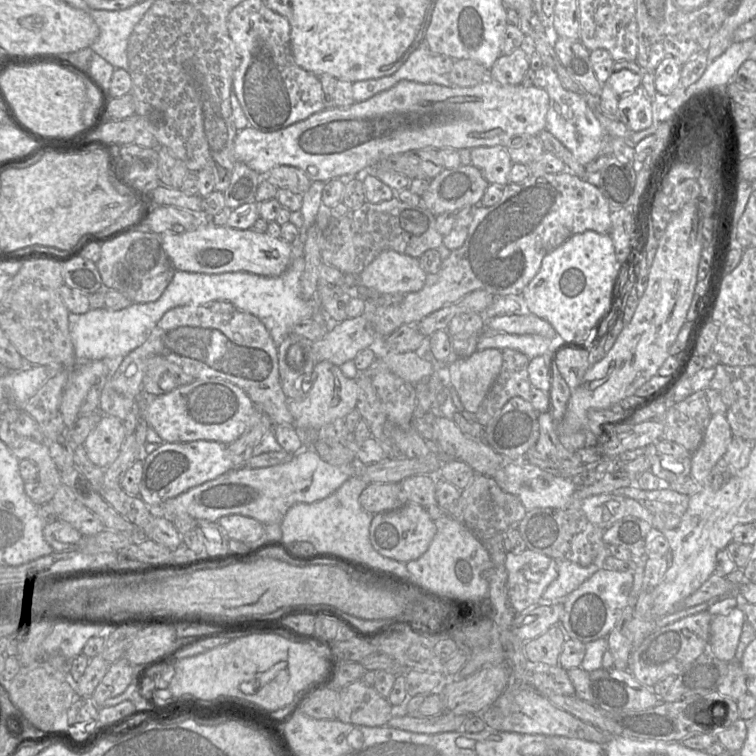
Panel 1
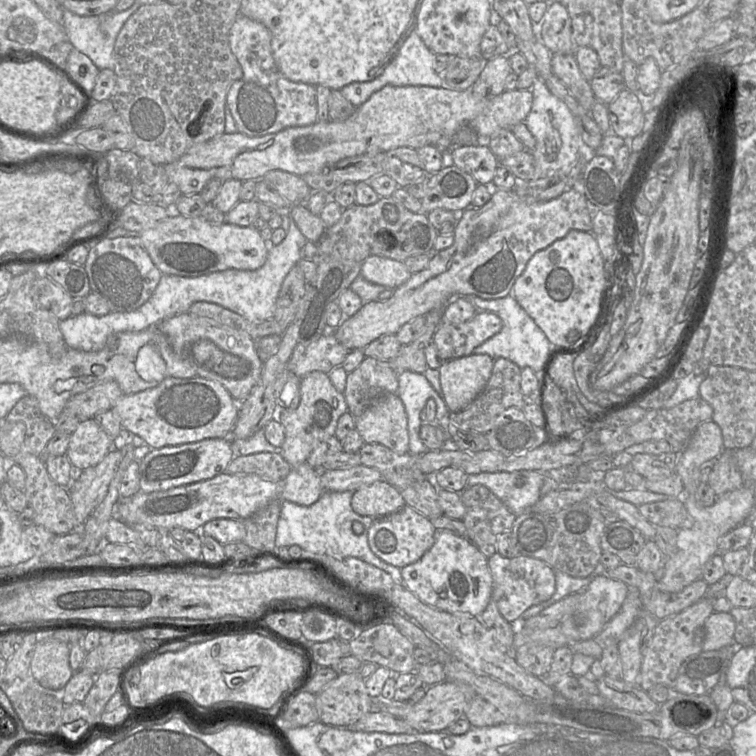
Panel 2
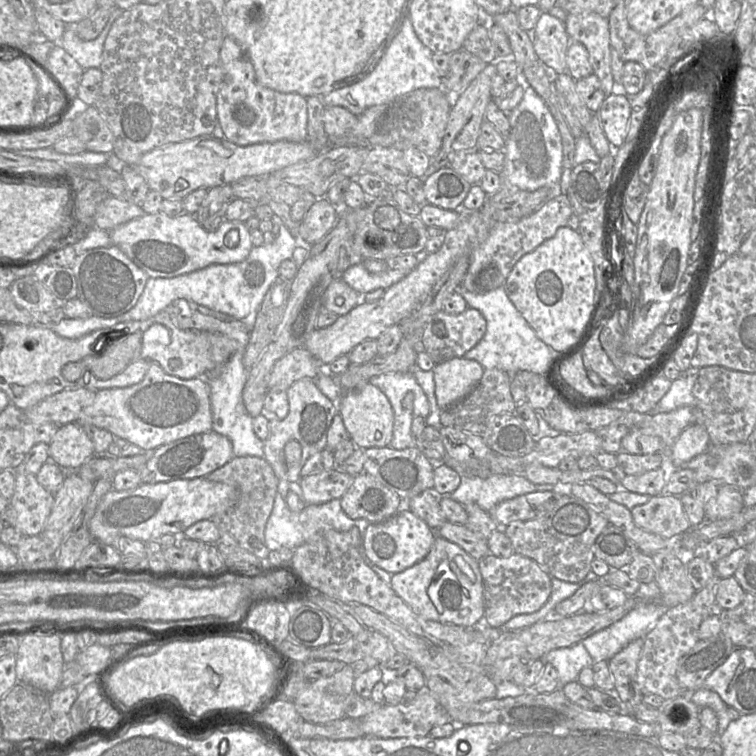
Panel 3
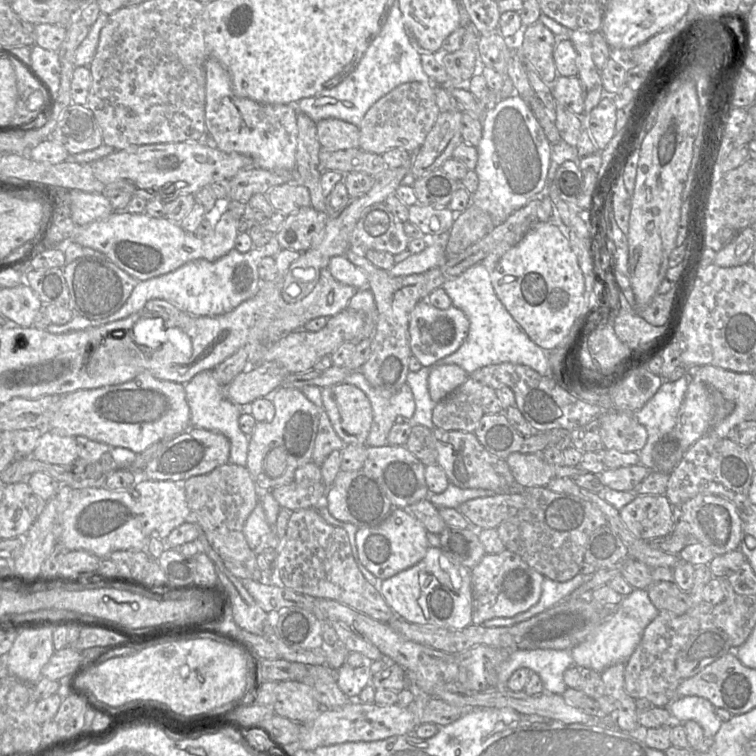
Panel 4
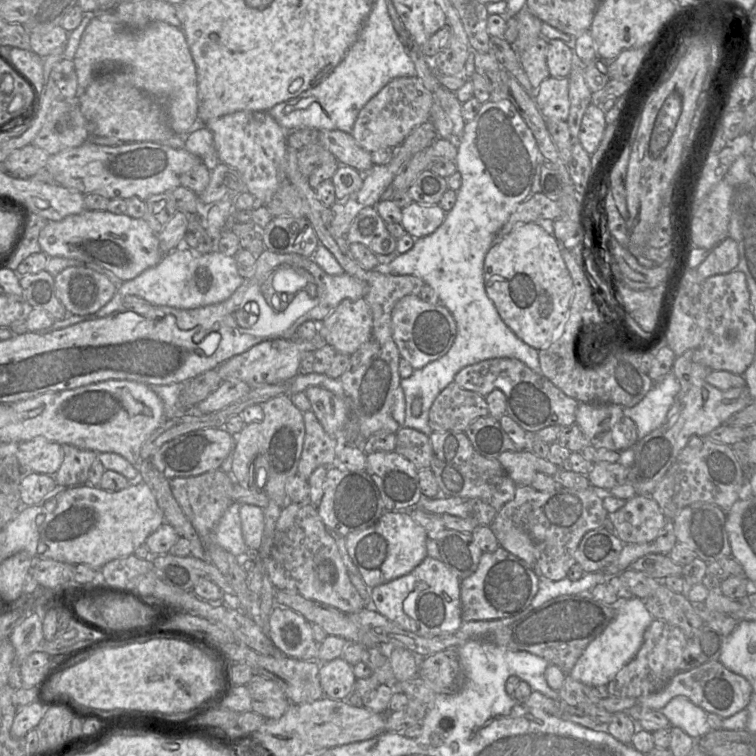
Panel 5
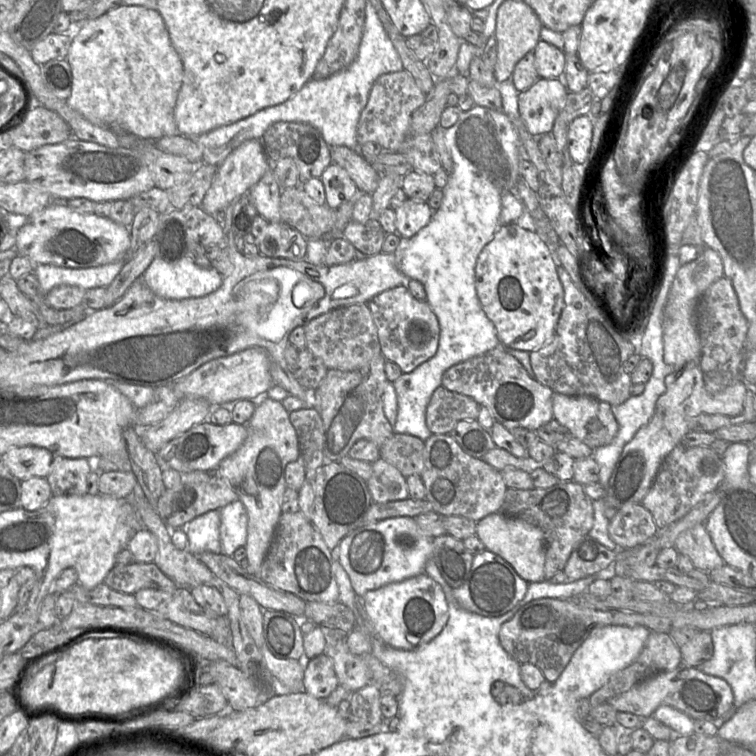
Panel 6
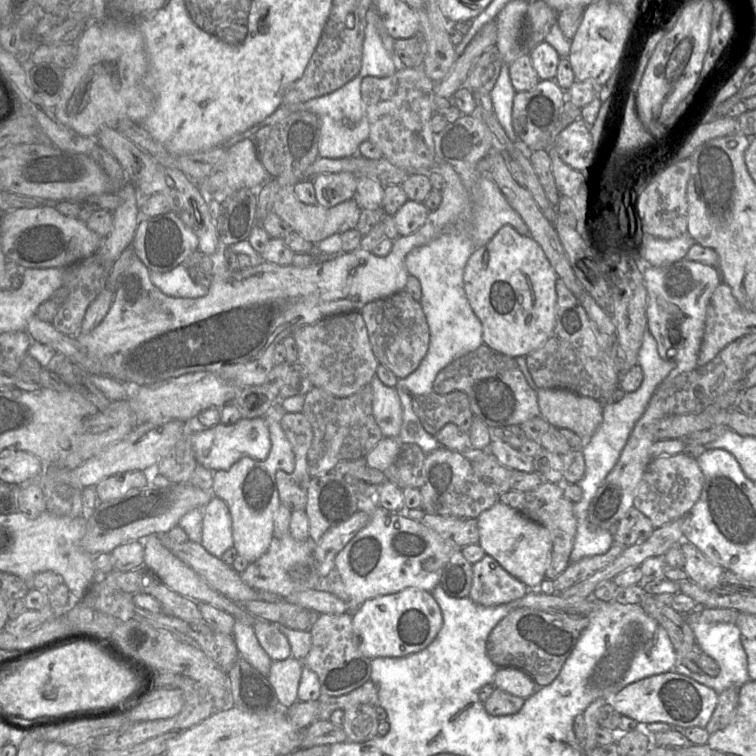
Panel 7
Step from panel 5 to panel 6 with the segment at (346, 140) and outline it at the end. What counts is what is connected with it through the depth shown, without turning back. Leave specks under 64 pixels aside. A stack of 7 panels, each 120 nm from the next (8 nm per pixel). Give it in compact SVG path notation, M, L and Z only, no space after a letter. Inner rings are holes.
M343 145L330 147L332 162L344 168L355 182L359 193L372 194L379 183L379 175L358 149Z

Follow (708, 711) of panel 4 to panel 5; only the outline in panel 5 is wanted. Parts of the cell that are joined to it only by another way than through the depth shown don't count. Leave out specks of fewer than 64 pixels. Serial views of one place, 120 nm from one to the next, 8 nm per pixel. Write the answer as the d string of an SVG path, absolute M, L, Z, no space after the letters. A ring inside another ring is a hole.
M678 696L673 698L660 711L668 719L672 727L682 729L685 733L687 733L690 737L695 740L701 738L710 731L714 731L711 729L710 725L707 722L708 713L702 708L693 704L689 699L684 696Z

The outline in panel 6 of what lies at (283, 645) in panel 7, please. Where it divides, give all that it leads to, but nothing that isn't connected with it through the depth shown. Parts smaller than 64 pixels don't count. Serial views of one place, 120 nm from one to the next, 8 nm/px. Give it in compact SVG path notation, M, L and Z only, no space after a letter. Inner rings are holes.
M263 611L263 635L271 653L281 659L305 660L299 616L283 611Z

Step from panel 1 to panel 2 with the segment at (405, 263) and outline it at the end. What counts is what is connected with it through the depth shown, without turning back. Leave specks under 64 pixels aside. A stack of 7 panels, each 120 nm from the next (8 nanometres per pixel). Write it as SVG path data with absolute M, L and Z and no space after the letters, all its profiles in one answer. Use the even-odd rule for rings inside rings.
M369 256L361 266L361 275L369 282L395 289L411 276L403 261L381 256Z

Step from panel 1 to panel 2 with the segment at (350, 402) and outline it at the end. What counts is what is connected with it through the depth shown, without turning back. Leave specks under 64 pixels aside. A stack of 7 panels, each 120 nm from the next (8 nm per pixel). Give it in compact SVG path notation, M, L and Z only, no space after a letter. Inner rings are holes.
M312 371L299 380L298 406L289 410L276 404L274 419L278 420L285 429L285 439L279 452L282 457L295 468L306 462L318 442L334 435L338 420L348 411L348 406L342 392L332 384L327 373Z

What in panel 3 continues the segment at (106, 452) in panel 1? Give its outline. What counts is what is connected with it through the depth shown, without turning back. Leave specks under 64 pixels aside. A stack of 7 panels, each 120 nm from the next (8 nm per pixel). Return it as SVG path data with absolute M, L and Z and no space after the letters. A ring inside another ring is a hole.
M70 422L59 427L49 445L49 459L65 471L78 469L95 455L84 426Z

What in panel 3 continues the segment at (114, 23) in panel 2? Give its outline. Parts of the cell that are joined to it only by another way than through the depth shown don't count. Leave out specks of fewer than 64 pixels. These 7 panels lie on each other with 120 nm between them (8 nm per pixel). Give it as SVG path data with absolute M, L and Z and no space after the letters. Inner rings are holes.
M115 8L110 15L104 29L97 38L90 41L81 40L73 30L72 25L67 28L57 46L62 46L84 69L99 68L102 63L104 43L113 23L124 13L125 10Z

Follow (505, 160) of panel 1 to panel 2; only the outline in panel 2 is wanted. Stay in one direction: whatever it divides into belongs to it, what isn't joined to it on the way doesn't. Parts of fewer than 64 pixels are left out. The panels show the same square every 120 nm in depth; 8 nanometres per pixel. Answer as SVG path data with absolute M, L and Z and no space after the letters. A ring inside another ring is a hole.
M486 144L468 145L451 149L456 167L470 174L478 184L490 185L495 176L499 159Z

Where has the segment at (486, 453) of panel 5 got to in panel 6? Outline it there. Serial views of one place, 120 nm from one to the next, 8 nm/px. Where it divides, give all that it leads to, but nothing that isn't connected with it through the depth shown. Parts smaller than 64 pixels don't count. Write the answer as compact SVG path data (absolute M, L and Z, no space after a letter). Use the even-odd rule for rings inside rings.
M476 419L458 421L449 434L467 454L475 458L482 459L489 450L496 447L491 436L491 430L483 428Z

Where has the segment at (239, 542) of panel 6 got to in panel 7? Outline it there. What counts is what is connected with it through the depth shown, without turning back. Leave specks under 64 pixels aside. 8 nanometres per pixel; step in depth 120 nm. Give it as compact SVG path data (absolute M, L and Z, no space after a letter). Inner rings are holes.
M213 497L204 507L202 525L202 540L200 543L210 554L220 558L226 550L234 547L232 533L232 518L226 503L220 498Z

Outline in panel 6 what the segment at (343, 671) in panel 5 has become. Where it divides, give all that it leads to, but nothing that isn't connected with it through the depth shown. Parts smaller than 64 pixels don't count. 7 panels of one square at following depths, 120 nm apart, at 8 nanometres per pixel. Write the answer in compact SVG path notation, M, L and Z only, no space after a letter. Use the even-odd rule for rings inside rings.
M323 653L311 660L305 659L305 692L318 699L326 699L338 686L339 680L334 669L334 663L329 656Z

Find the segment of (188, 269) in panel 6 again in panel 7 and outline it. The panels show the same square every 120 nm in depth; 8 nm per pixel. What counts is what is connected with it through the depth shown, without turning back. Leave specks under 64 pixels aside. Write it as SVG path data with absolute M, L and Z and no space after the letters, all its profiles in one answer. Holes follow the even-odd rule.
M182 264L164 273L150 271L149 276L160 291L175 298L199 298L205 296L209 290L196 284L191 279L188 268Z

